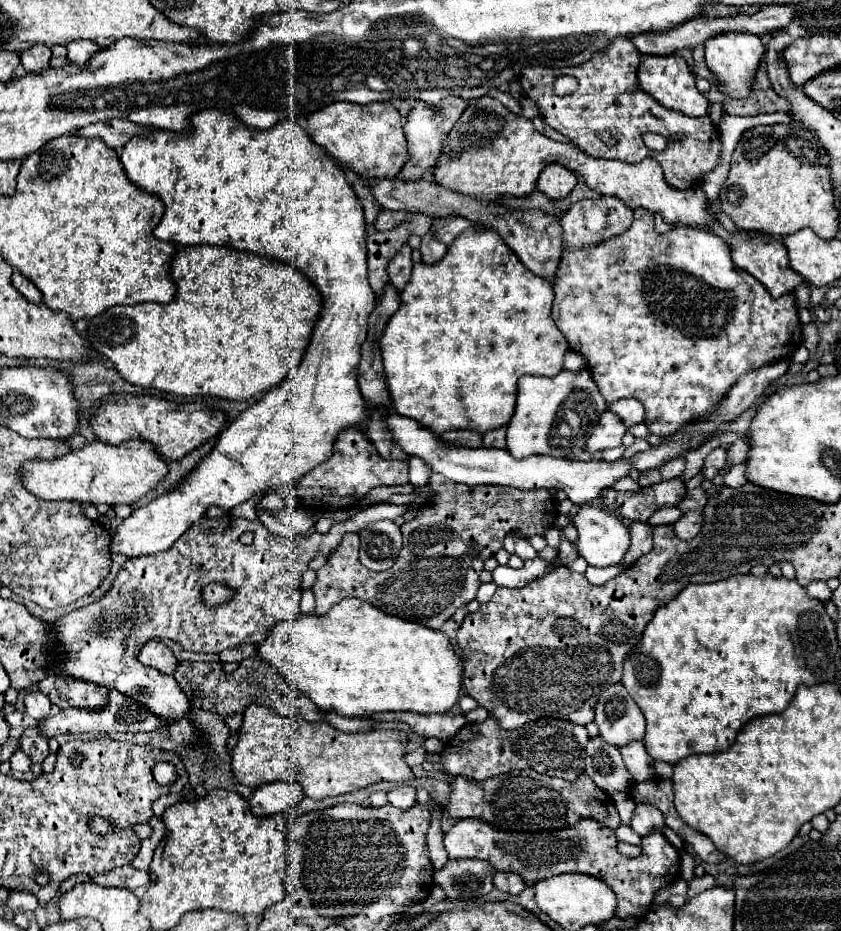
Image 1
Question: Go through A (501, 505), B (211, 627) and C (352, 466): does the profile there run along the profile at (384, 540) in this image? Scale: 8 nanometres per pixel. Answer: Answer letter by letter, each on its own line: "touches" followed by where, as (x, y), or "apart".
A: touches (382, 570)
B: touches (374, 522)
C: apart

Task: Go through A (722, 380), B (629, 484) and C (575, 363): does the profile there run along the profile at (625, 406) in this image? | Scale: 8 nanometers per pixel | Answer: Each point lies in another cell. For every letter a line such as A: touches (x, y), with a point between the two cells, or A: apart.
A: touches (634, 399)
B: apart
C: apart

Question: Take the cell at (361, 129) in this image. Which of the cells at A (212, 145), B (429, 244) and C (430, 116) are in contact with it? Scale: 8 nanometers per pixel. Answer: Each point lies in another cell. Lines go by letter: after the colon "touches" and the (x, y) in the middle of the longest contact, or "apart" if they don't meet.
A: touches (324, 149)
B: apart
C: touches (407, 146)

